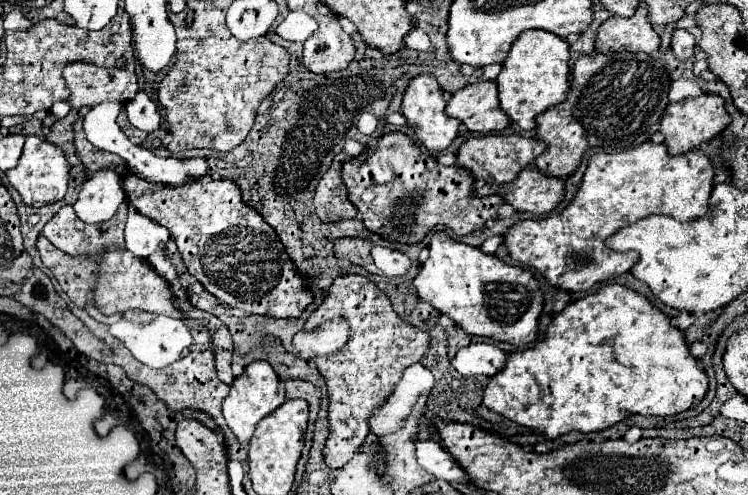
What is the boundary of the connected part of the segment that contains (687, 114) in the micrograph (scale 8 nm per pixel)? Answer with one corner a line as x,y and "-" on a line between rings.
699,95
691,99
681,99
677,103
669,103
659,125
659,133
665,137
663,145
667,147
669,155
681,155
695,147
699,147
703,141
713,139
719,135
727,125
731,123
729,113
723,107
723,99
719,95

